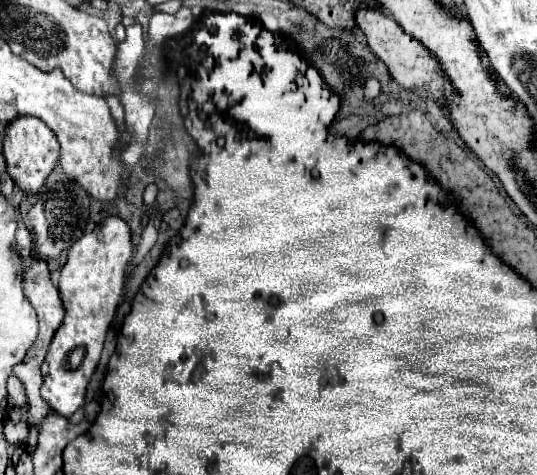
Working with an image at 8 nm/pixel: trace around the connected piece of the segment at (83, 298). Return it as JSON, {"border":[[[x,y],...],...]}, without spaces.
{"border":[[[108,217],[88,235],[74,243],[68,251],[66,265],[60,271],[60,297],[66,309],[66,317],[58,327],[46,361],[42,365],[44,385],[42,399],[58,415],[70,417],[84,403],[88,381],[100,361],[106,331],[114,319],[116,307],[120,305],[124,271],[132,257],[130,227],[120,217]]]}

